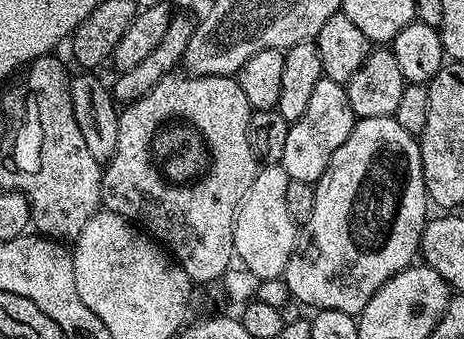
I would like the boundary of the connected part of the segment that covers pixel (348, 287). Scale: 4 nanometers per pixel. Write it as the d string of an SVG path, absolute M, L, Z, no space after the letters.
M392 117L357 118L354 121L351 136L347 136L347 140L343 140L343 144L339 144L339 148L335 148L335 156L331 156L323 176L315 183L315 209L311 211L311 220L300 231L297 248L293 251L283 275L290 295L305 308L313 306L314 311L334 310L335 312L347 312L354 316L360 315L367 300L371 300L371 296L375 296L375 292L379 292L379 288L388 278L395 276L400 270L414 265L421 248L421 237L425 231L425 223L430 214L431 203L429 194L425 190L425 177L421 167L421 147L418 139L412 134L403 132L403 128L399 128L399 124Z

